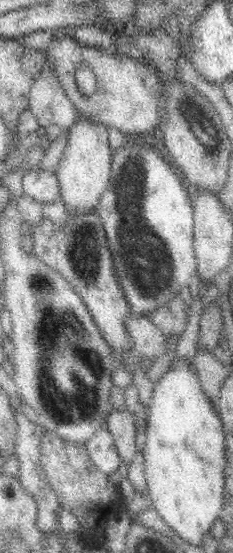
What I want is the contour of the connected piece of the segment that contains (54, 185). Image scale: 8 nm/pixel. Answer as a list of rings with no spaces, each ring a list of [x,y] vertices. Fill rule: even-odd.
[[[31,170],[22,178],[22,192],[43,206],[58,199],[60,186],[55,173]]]

